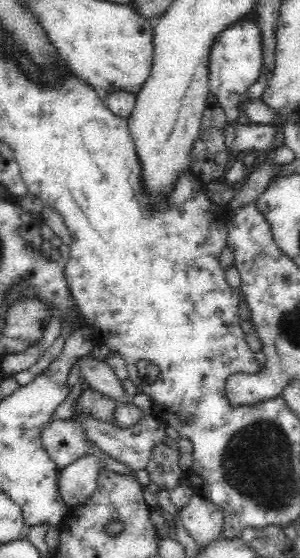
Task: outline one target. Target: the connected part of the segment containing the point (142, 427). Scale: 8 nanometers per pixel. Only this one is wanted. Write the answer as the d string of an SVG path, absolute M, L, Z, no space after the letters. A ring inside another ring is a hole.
M153 412L142 417L134 426L124 429L118 429L113 424L106 423L106 421L102 421L92 415L78 415L78 413L74 413L70 419L83 428L91 442L96 443L108 455L118 460L118 462L122 462L122 464L130 468L131 472L135 473L138 473L138 470L147 468L152 448L167 436L164 431L167 427L166 421L160 419L160 416Z

